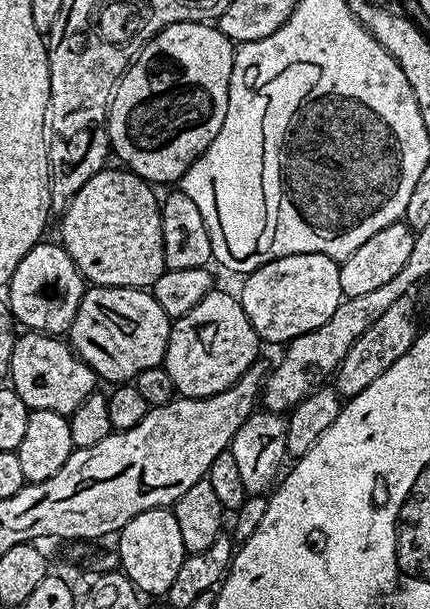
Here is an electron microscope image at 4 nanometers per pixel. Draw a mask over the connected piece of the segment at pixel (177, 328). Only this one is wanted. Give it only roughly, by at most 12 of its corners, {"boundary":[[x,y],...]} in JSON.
{"boundary":[[208,293],[169,330],[183,397],[227,391],[258,360],[240,300]]}

